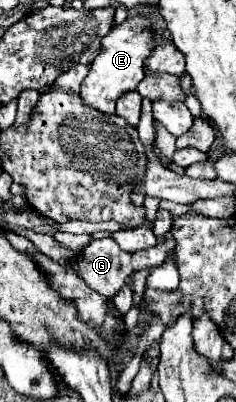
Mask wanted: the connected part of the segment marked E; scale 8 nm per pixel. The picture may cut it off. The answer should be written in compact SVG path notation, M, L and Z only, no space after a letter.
M140 16L128 18L118 26L112 26L112 30L102 38L100 54L90 64L88 76L82 80L80 96L86 106L92 106L104 114L116 114L116 100L124 96L126 92L136 90L138 82L142 80L142 64L148 58L150 50L154 48L154 28L152 22Z

